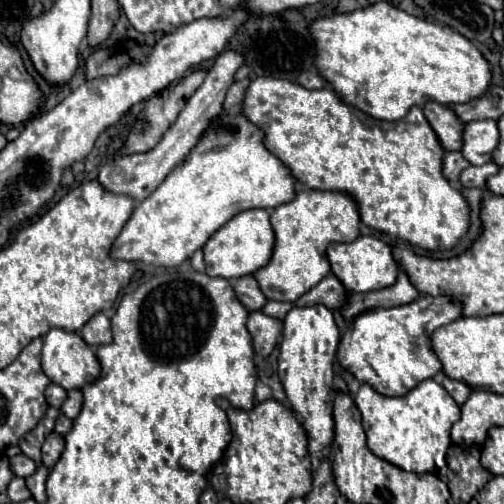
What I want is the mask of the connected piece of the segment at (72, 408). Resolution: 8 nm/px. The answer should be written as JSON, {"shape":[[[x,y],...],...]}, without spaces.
{"shape":[[[72,389],[72,391],[68,391],[68,399],[64,401],[64,405],[62,405],[62,413],[64,415],[68,415],[70,419],[74,419],[78,413],[80,413],[80,409],[82,409],[82,391],[80,389]]]}

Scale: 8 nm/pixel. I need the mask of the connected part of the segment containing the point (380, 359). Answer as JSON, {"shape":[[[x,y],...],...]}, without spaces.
{"shape":[[[428,295],[416,297],[406,305],[364,311],[344,333],[338,345],[338,363],[360,383],[372,385],[382,395],[400,397],[414,389],[420,381],[442,371],[440,359],[436,357],[430,343],[430,333],[440,325],[456,321],[458,317],[462,317],[462,305],[458,301],[450,297],[432,299]]]}

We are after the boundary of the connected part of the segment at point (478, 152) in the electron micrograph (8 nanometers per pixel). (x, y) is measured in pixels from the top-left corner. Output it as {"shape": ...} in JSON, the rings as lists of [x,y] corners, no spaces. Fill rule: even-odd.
{"shape":[[[494,119],[470,121],[462,129],[462,155],[470,165],[484,165],[498,145],[498,125]]]}

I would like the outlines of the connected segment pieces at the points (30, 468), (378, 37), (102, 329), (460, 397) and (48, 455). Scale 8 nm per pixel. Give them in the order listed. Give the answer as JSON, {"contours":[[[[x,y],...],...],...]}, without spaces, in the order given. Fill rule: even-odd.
{"contours":[[[[20,453],[20,455],[16,455],[16,457],[10,459],[10,471],[16,477],[28,477],[28,475],[32,475],[36,471],[36,463],[30,457],[26,457],[26,455]]],[[[386,1],[374,3],[366,9],[318,19],[312,23],[310,33],[316,41],[314,65],[320,69],[320,75],[332,83],[344,103],[358,107],[374,119],[400,121],[412,107],[424,107],[428,101],[436,101],[440,105],[468,103],[480,97],[480,93],[486,93],[492,83],[490,63],[466,37],[446,25],[412,17]]],[[[96,313],[80,331],[82,339],[92,345],[106,345],[108,341],[112,341],[112,331],[110,331],[110,319],[104,313]]],[[[444,375],[442,385],[444,385],[444,389],[454,397],[454,401],[456,401],[458,405],[462,405],[462,403],[468,399],[468,395],[472,393],[470,385],[466,385],[466,383],[462,383],[462,381],[456,381],[456,379],[450,379],[448,375]]],[[[52,431],[42,445],[42,465],[52,467],[58,461],[62,451],[64,451],[64,435]]]]}

